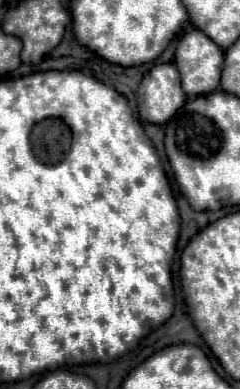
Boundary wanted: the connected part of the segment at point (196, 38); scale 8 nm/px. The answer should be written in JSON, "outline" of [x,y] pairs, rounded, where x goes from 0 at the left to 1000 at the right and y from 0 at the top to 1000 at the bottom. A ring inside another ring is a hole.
{"outline":[[[846,80],[771,85],[729,126],[729,172],[763,203],[763,234],[788,249],[854,244],[913,224],[929,177],[929,131]]]}

